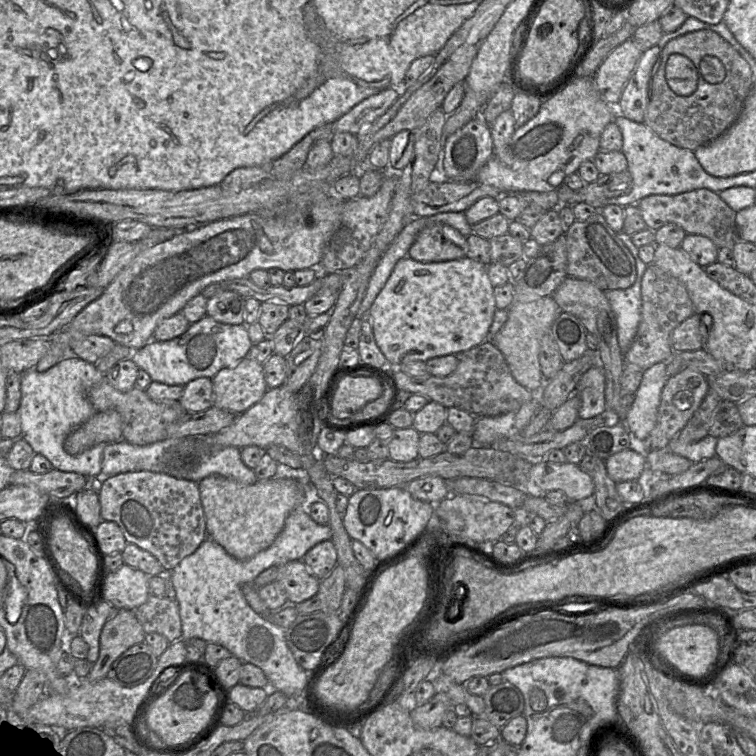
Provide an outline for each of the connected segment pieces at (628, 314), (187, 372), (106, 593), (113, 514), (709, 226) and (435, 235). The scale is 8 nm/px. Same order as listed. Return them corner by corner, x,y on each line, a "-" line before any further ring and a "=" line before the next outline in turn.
625,232
618,234
619,238
634,256
636,280
629,288
607,290
605,291
605,295
616,318
619,347
622,353
625,354
633,342
641,320
641,284
648,265
639,257
638,247
633,243
631,235
=
205,315
190,324
181,336
168,341
152,339
144,347
133,350
130,358
150,375
152,381
185,386
196,378
212,378
219,370
236,366
247,356
252,345
246,324
223,324
=
123,564
103,577
97,601
104,600
117,609
134,610
150,596
148,580
143,571
=
138,471
104,477
100,481
97,478
90,478
89,486
98,493
102,520
115,522
120,527
127,543
135,544
155,556
165,572
170,572
207,538
199,486
193,480
162,472
=
701,188
675,195
650,195
641,199
637,206
647,227
652,231
673,223
680,226
687,234
709,238
718,248
733,249
735,243
739,241
736,212
716,192
709,189
=
446,224
422,229
408,251
408,256
422,262
442,262
462,258
467,253
467,238

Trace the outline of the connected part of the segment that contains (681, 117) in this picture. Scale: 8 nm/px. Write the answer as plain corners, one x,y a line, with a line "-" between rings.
709,29
685,33
668,41
660,53
644,123
663,140
694,151
736,121
754,82
750,64
718,33

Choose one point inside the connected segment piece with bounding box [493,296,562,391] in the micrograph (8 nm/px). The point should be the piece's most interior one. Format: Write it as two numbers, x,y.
519,339

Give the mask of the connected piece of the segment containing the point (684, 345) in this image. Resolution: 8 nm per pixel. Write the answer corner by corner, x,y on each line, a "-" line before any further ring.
693,313
672,331
670,345
674,353
703,349
703,339
700,332
701,318
702,323
710,330
713,324
712,316
708,313

